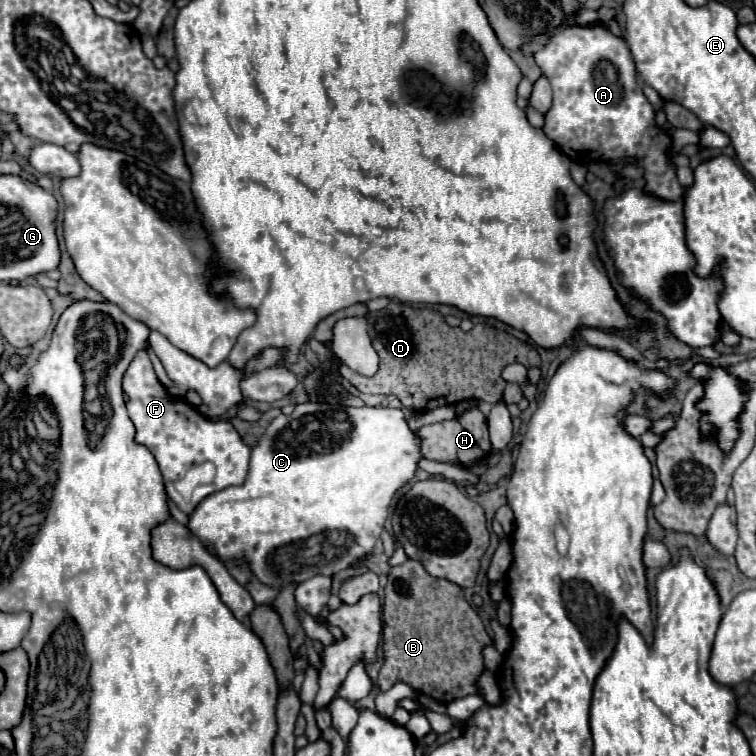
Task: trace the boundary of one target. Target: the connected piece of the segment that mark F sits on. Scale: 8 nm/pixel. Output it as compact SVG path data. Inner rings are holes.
M141 349L131 361L131 365L127 367L123 375L123 391L127 395L129 417L137 431L135 441L139 445L145 445L153 453L161 469L163 481L167 485L167 495L175 501L175 505L183 513L189 515L199 505L199 501L209 493L245 483L249 473L249 455L251 455L249 445L245 445L245 441L229 421L209 419L203 413L199 413L197 407L189 405L185 399L173 397L157 379L147 351ZM205 461L211 461L217 467L215 479L207 485L199 485L197 491L193 491L193 499L189 503L183 503L183 497L173 487L175 481L179 481L187 473L187 469Z

